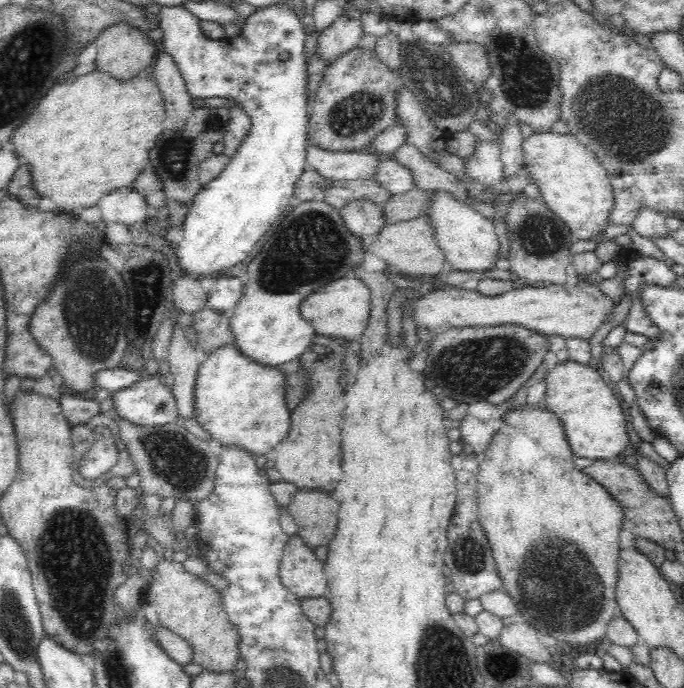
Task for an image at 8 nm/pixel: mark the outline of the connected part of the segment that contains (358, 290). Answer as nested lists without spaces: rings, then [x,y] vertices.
[[[346,274],[314,289],[300,302],[299,311],[301,317],[311,324],[318,334],[347,341],[359,340],[367,329],[371,307],[370,297],[369,288],[361,280]]]

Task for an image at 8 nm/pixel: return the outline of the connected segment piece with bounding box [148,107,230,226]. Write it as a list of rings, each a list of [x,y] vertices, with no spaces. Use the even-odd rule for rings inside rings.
[[[201,107],[192,109],[185,118],[181,129],[169,127],[158,135],[155,145],[148,152],[148,163],[161,182],[165,204],[172,216],[172,226],[182,224],[188,209],[192,206],[195,194],[202,186],[199,181],[199,169],[203,160],[212,156],[212,147],[222,141],[230,122],[230,109],[217,107]]]

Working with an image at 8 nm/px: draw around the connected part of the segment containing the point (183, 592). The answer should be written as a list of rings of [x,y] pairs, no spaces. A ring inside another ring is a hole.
[[[152,544],[160,561],[156,564],[155,578],[148,586],[147,604],[156,610],[159,625],[186,640],[191,649],[191,662],[208,672],[230,672],[238,662],[237,631],[228,622],[221,609],[218,590],[188,573],[182,563],[163,556],[164,548]]]

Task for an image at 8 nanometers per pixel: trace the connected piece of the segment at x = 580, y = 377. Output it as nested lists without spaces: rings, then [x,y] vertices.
[[[573,361],[560,362],[552,372],[544,376],[546,394],[541,406],[546,411],[556,415],[564,430],[564,438],[570,444],[570,450],[575,457],[590,457],[592,460],[612,460],[628,445],[626,432],[626,410],[621,398],[614,398],[609,389],[609,382],[604,378],[596,364],[580,365]]]

